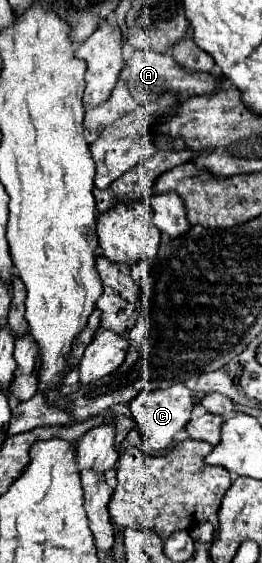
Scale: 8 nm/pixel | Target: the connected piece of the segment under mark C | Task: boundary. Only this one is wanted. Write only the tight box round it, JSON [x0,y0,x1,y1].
[128,383,194,451]

